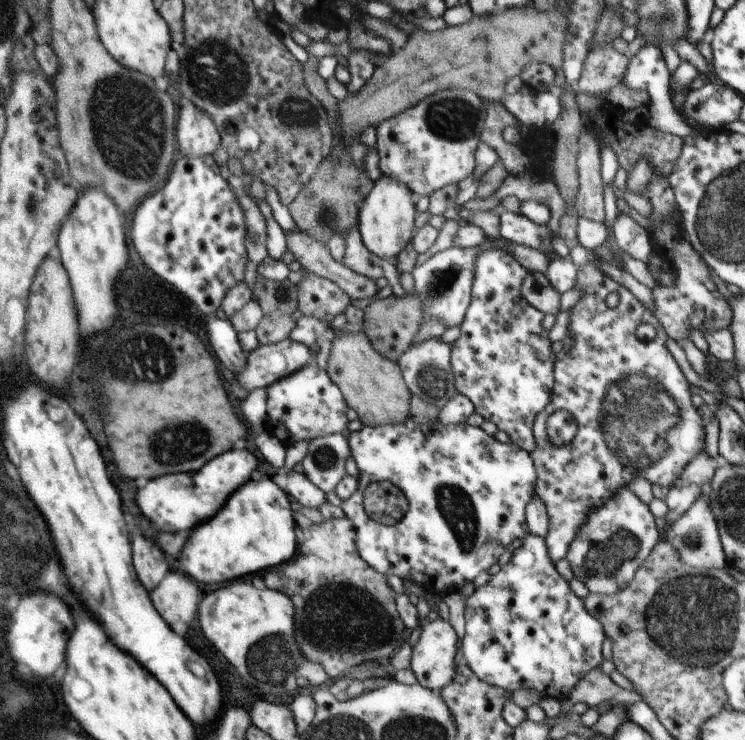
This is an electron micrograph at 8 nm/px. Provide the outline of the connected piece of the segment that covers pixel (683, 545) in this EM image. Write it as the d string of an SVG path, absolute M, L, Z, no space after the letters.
M703 493L703 496L700 496L700 498L690 506L690 510L682 514L676 522L672 522L668 528L665 528L665 526L660 523L662 540L670 542L670 544L676 548L676 552L678 552L682 564L686 565L689 569L694 568L694 571L698 572L712 570L712 568L726 570L726 568L728 568L726 555L723 551L716 518L714 518L714 514L712 514L710 504L708 504L708 501L705 499L706 495L706 493Z

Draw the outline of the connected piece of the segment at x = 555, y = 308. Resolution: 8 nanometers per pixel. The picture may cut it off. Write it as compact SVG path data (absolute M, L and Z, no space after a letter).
M529 272L521 284L521 296L530 306L544 314L556 314L560 310L562 295L556 292L548 278L541 272Z

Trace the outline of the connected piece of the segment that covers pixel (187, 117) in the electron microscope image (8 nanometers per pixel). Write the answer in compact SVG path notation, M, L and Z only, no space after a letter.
M183 101L176 121L178 155L188 158L212 156L221 143L213 119L191 101Z

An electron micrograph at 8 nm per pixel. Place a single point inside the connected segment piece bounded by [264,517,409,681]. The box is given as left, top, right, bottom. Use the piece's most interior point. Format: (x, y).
(336, 595)

